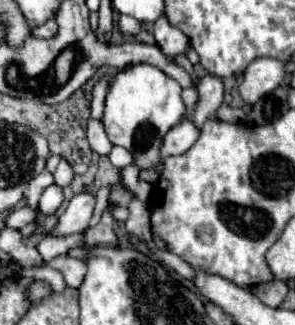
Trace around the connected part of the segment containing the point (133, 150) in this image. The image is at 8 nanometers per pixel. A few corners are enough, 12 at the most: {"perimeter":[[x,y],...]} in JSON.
{"perimeter":[[134,64],[110,84],[102,122],[136,168],[162,162],[186,106],[180,84]]}

